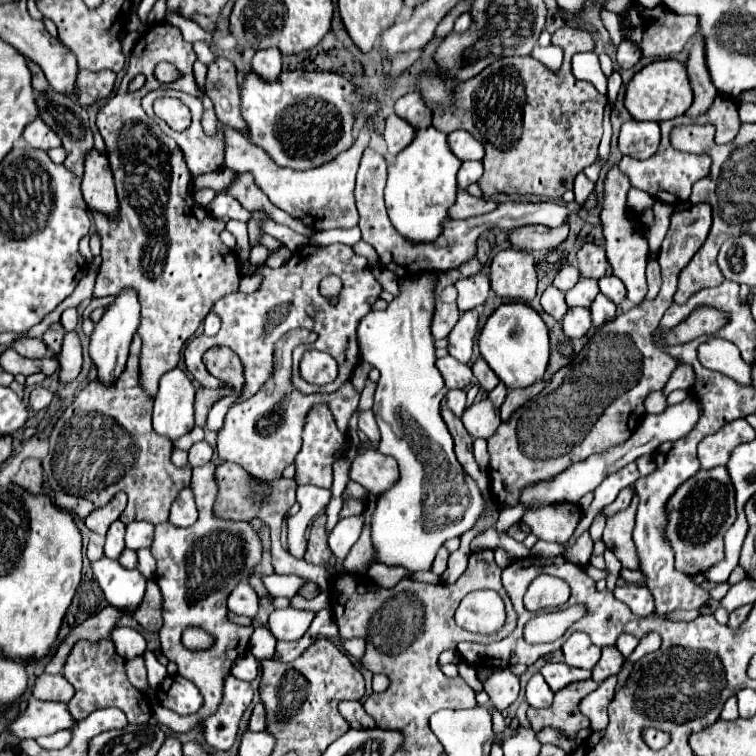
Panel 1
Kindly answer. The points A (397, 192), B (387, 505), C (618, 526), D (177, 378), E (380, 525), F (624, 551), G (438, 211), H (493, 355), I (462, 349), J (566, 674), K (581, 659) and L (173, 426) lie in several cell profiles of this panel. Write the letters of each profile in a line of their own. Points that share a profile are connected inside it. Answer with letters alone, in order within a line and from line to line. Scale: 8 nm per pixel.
A G
B E
C F
D L
H
I
J
K

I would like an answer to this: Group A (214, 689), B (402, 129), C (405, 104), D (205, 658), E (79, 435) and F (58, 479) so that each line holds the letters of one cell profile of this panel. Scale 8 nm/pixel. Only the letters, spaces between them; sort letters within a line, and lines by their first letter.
A D
B
C
E F

